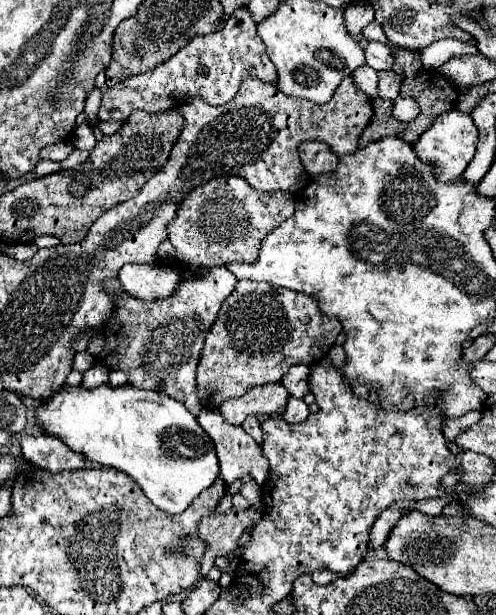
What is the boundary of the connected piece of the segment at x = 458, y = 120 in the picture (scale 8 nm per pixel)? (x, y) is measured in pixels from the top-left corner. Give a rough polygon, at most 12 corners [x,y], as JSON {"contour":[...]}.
{"contour":[[452,109],[414,145],[438,181],[452,183],[472,161],[478,129]]}

